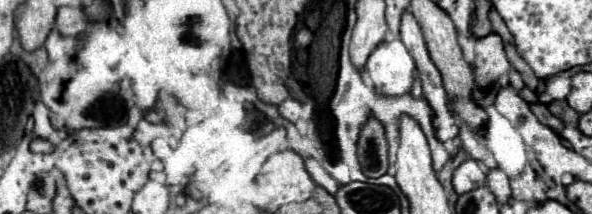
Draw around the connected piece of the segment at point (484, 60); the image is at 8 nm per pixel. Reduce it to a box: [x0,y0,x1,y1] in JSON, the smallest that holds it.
[474,32,510,88]

